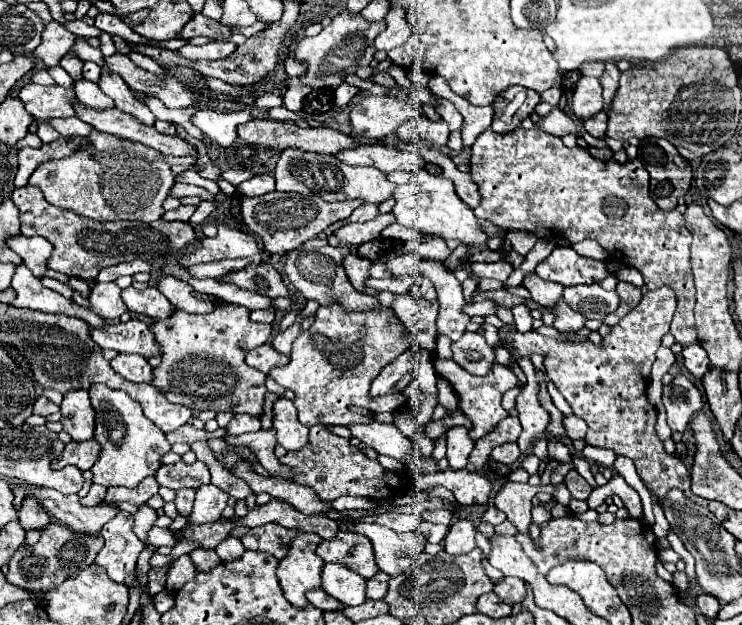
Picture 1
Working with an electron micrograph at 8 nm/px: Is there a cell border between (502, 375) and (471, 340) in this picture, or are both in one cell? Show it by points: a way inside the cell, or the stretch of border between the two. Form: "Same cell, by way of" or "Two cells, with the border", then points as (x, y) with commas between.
Two cells, with the border (451, 359), (454, 359), (454, 362), (457, 362), (464, 370), (476, 376), (485, 376), (495, 363)

